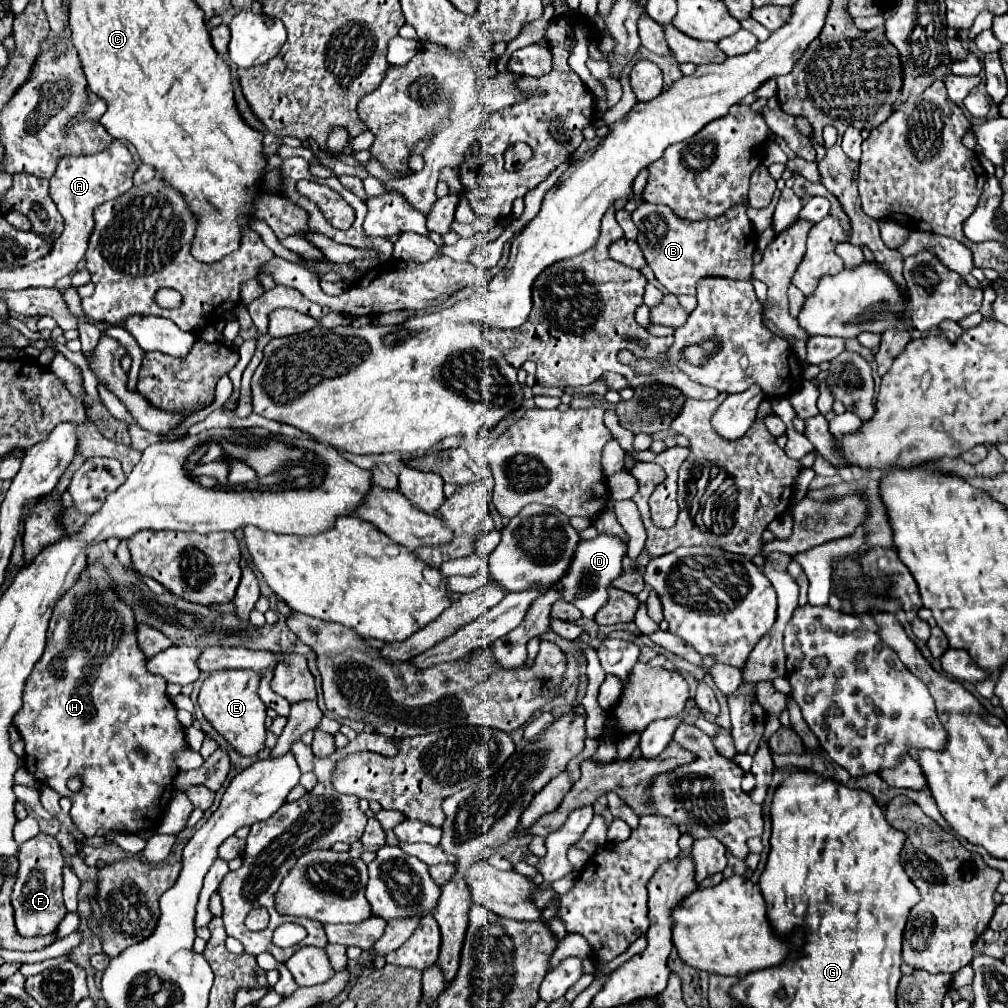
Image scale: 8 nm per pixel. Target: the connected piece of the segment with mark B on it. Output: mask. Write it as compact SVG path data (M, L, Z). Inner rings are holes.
M748 200L726 210L718 218L710 220L686 220L676 216L662 204L640 202L632 212L632 220L638 226L638 246L644 252L646 264L652 268L656 280L668 288L670 294L696 294L696 284L702 278L730 278L748 280L752 276L752 254L756 250L758 234L752 222L746 218Z

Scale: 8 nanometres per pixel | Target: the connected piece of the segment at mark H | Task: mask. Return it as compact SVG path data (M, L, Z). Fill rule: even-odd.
M92 564L86 566L76 584L58 598L58 602L54 604L52 610L52 618L50 618L50 628L48 628L48 642L46 642L46 650L42 654L42 658L36 662L32 674L28 676L26 688L24 688L24 706L22 710L14 716L14 728L20 732L24 744L26 744L26 756L24 756L24 768L28 772L32 772L36 776L36 780L40 784L46 784L50 788L54 788L60 796L68 796L72 800L72 810L70 816L74 820L74 824L78 826L78 830L84 836L102 836L108 830L122 830L122 832L138 832L138 830L156 830L160 826L160 820L164 816L164 810L168 806L170 794L172 794L172 780L176 776L176 768L174 768L174 752L186 748L186 740L184 740L184 728L182 724L176 720L176 706L172 704L172 700L166 696L166 680L162 676L152 674L146 668L146 656L142 654L142 648L138 644L136 638L136 618L134 618L134 610L118 596L116 592L116 582L108 576L108 570L102 568L100 564ZM138 748L146 750L146 756L142 756L138 752ZM72 776L80 776L82 778L82 790L80 792L70 792L66 788L66 782Z

